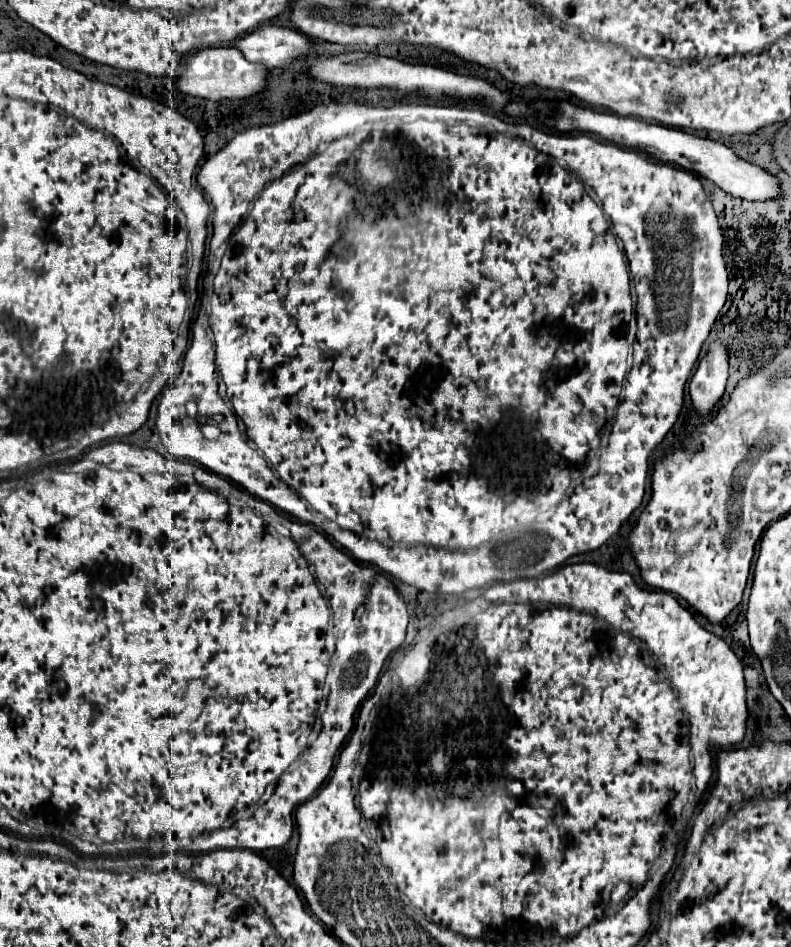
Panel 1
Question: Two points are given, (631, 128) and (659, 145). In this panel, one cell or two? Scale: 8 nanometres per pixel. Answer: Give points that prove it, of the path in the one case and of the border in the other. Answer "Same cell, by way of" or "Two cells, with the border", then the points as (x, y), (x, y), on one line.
Same cell, by way of (645, 136)

